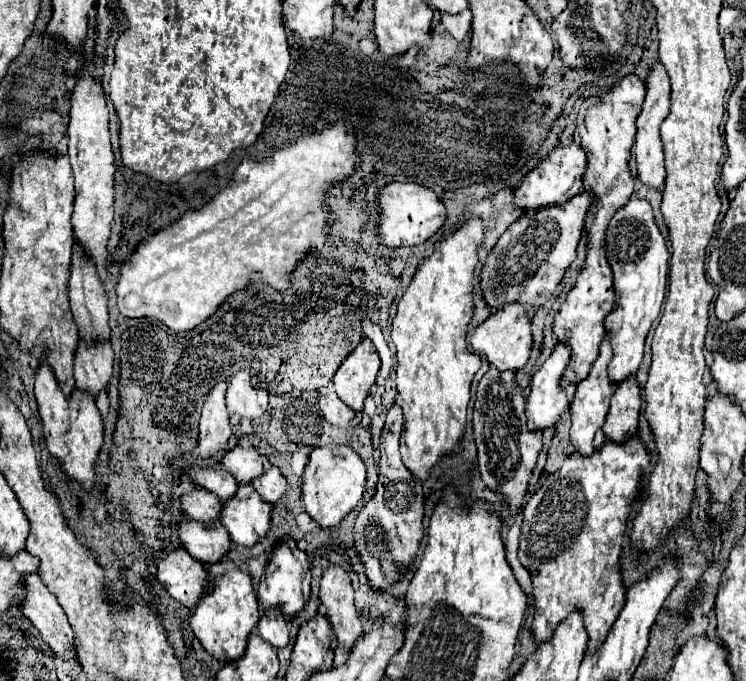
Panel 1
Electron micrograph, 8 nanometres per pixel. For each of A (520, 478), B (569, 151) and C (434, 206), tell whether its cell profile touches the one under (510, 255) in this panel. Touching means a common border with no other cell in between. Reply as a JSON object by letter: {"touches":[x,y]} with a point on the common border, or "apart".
{"A":"apart","B":{"touches":[555,203]},"C":"apart"}

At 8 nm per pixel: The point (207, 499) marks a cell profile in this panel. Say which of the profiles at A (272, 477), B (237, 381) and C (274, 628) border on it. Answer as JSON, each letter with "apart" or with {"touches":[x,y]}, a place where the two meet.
{"A":"apart","B":"apart","C":"apart"}

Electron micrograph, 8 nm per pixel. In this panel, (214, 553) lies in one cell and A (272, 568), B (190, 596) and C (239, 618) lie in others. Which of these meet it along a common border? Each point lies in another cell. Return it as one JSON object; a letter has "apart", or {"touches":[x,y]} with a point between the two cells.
{"A":"apart","B":{"touches":[192,556]},"C":{"touches":[216,560]}}

